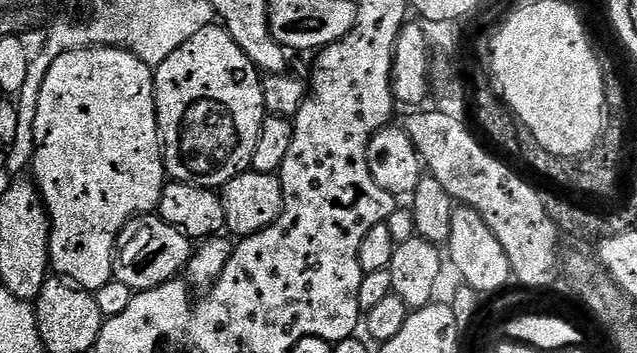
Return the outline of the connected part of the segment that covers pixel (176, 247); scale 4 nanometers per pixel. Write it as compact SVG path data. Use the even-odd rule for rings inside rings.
M158 215L134 216L115 243L114 279L125 282L132 293L144 292L176 279L191 261L192 241L180 228L166 224Z

